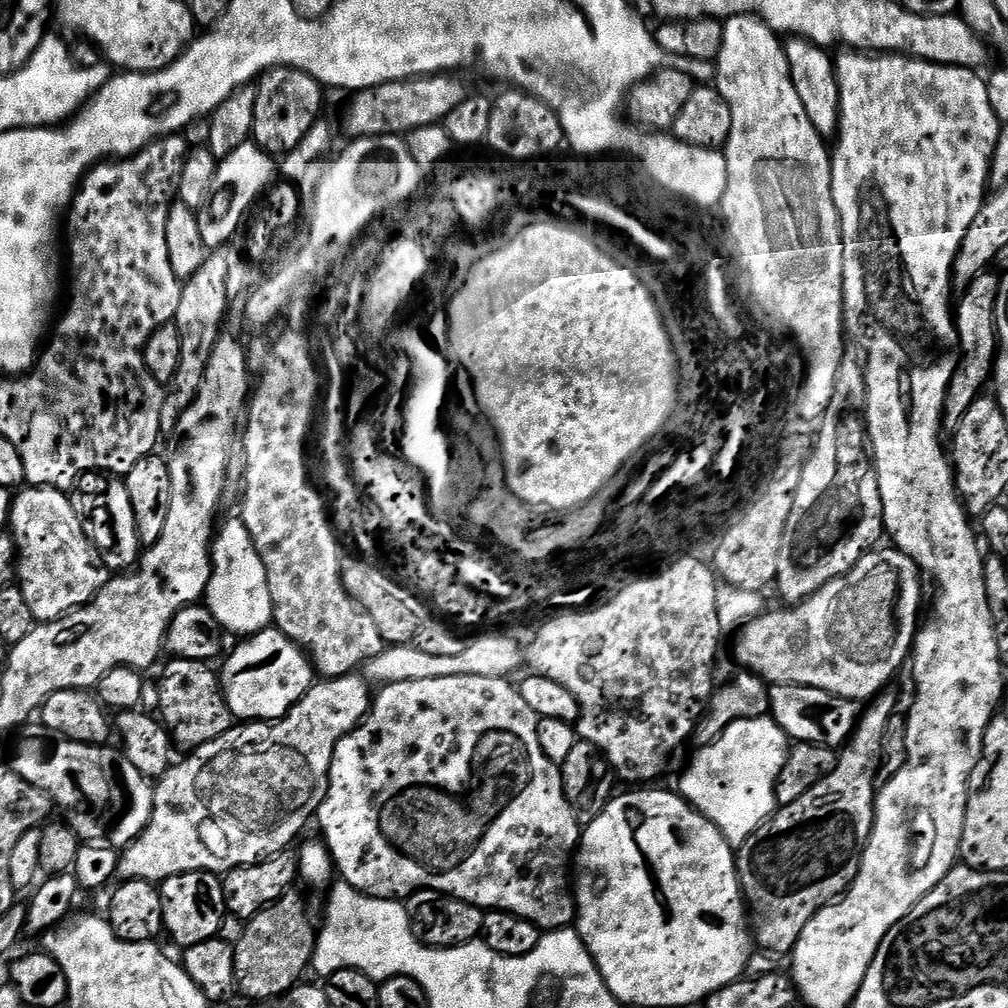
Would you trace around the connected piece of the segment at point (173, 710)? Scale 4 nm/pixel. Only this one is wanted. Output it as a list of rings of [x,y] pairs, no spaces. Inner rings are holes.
[[[203,660],[167,661],[164,677],[159,677],[160,706],[159,719],[168,730],[173,745],[180,744],[184,750],[201,748],[206,742],[214,742],[222,734],[226,734],[234,726],[234,717],[224,697],[224,686],[211,663]]]

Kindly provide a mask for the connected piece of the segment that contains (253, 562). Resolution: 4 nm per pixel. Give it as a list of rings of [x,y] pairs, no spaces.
[[[233,518],[219,525],[212,542],[212,577],[206,593],[207,607],[212,609],[214,618],[220,623],[225,633],[247,638],[264,631],[273,623],[272,599],[270,598],[270,582],[266,578],[266,566],[262,566],[262,558],[250,538],[250,530],[246,530],[243,520]]]

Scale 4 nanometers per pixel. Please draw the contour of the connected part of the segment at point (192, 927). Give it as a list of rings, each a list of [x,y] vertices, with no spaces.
[[[187,872],[170,877],[159,885],[162,898],[164,932],[181,949],[198,946],[198,942],[215,940],[219,937],[224,907],[224,886],[215,872]]]

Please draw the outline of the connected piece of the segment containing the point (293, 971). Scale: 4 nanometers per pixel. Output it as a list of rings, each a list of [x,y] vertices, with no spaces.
[[[289,890],[270,906],[266,906],[253,920],[247,921],[242,938],[234,945],[234,974],[236,992],[248,1000],[276,1000],[279,996],[287,997],[301,983],[304,971],[309,971],[316,945],[317,921],[312,921],[312,912],[308,904],[296,893]]]

